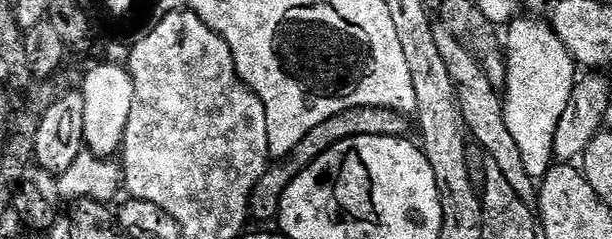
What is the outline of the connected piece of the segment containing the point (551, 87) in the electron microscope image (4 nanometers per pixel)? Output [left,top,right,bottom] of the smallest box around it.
[503,17,577,180]

